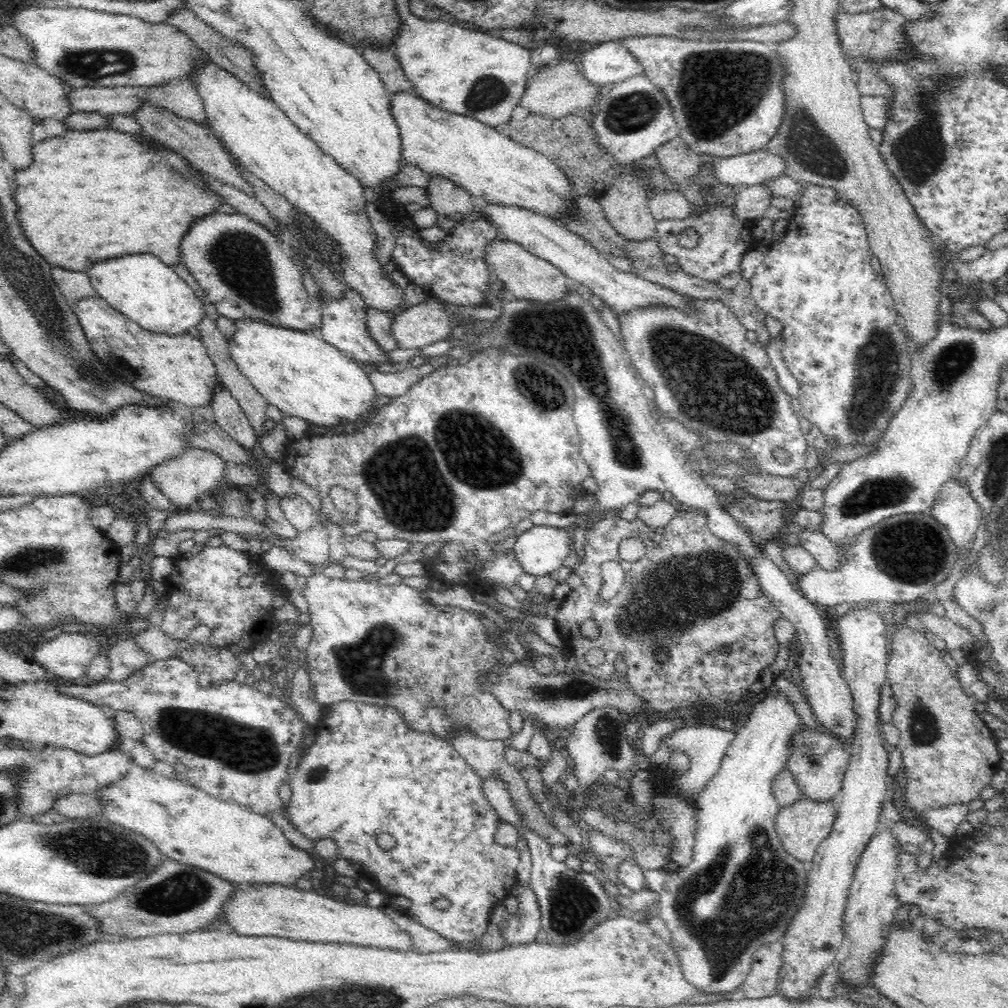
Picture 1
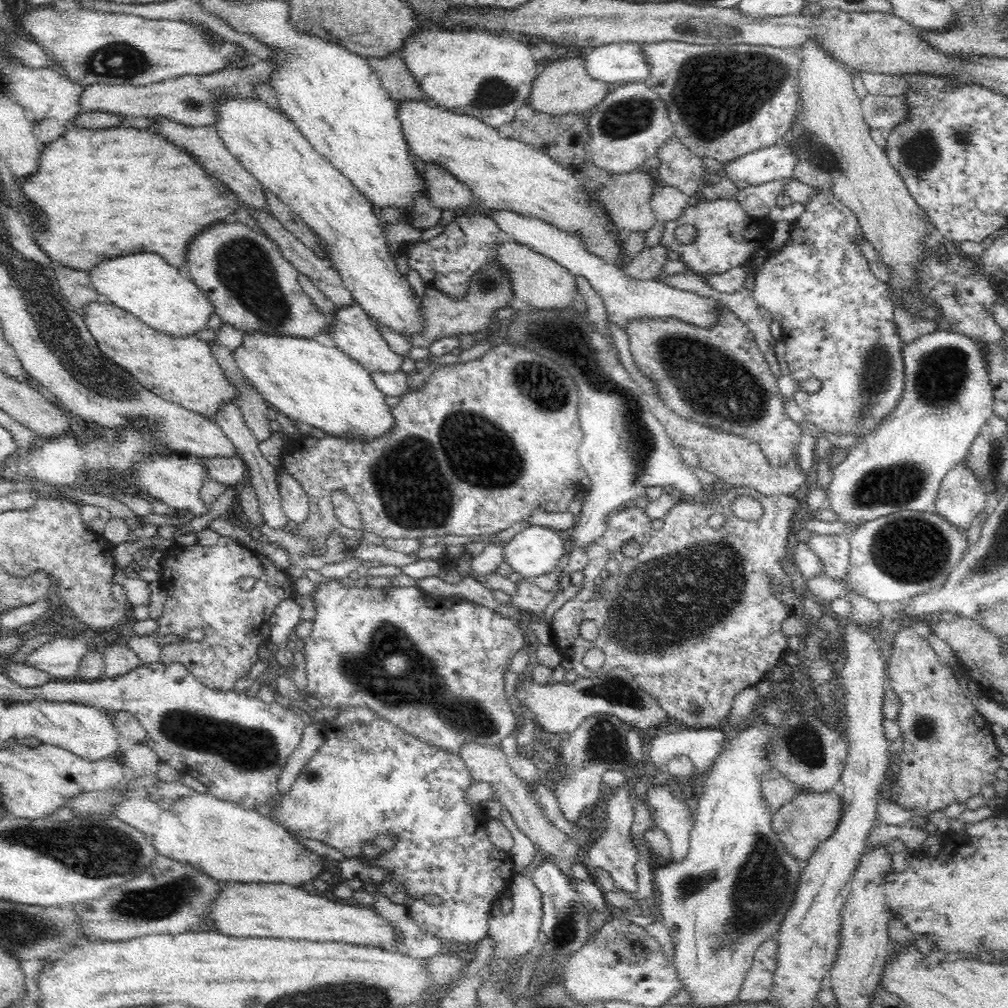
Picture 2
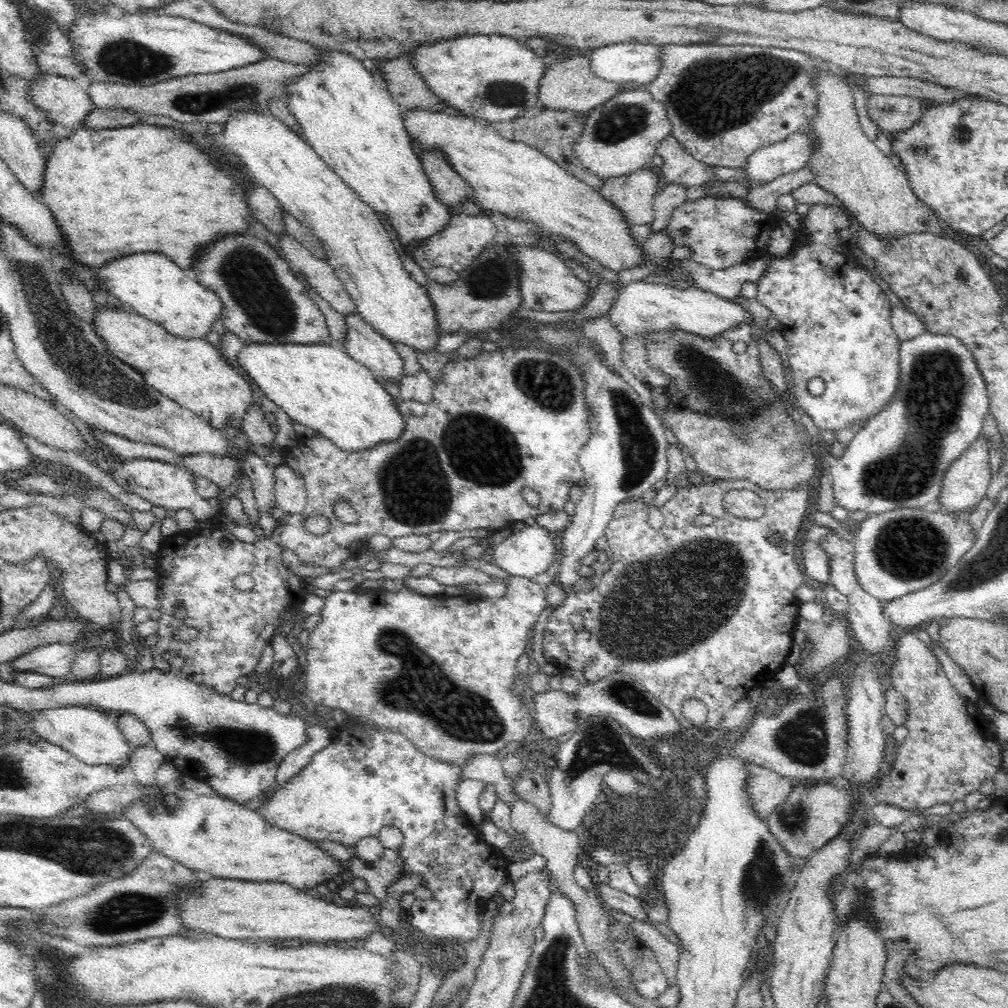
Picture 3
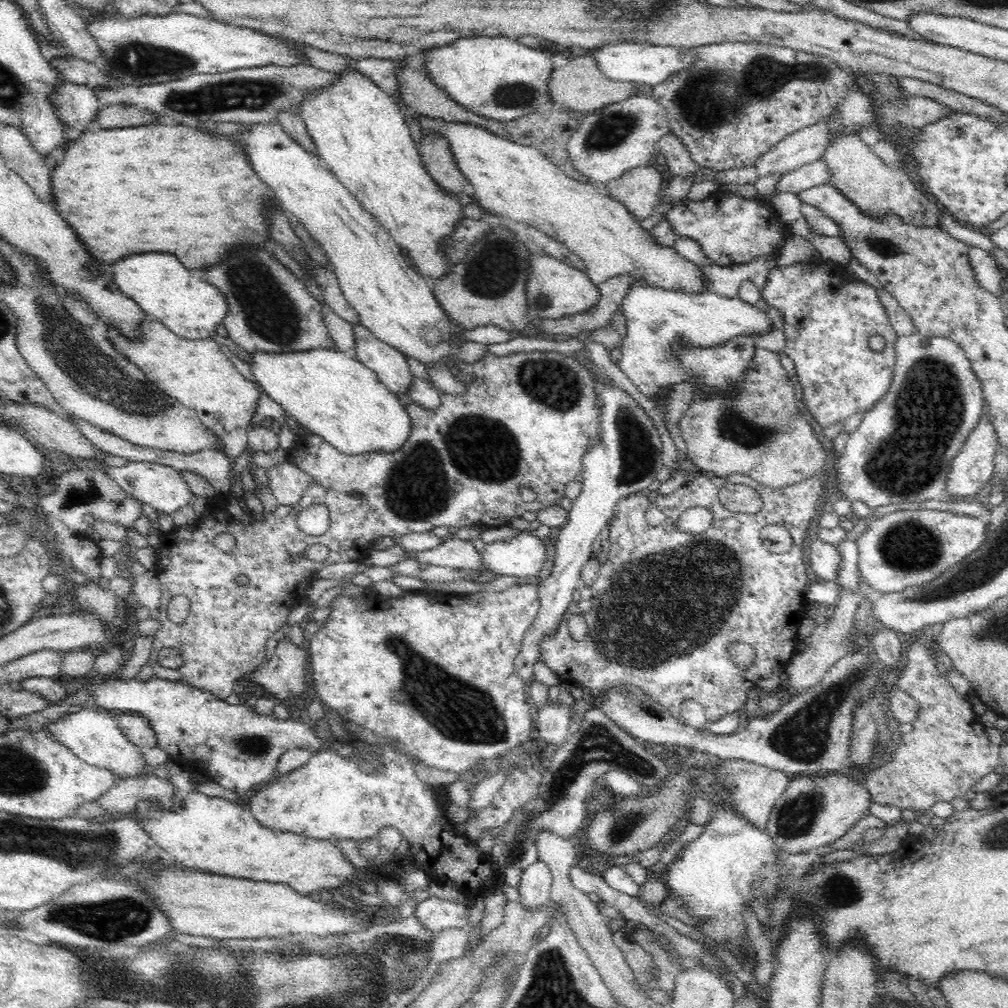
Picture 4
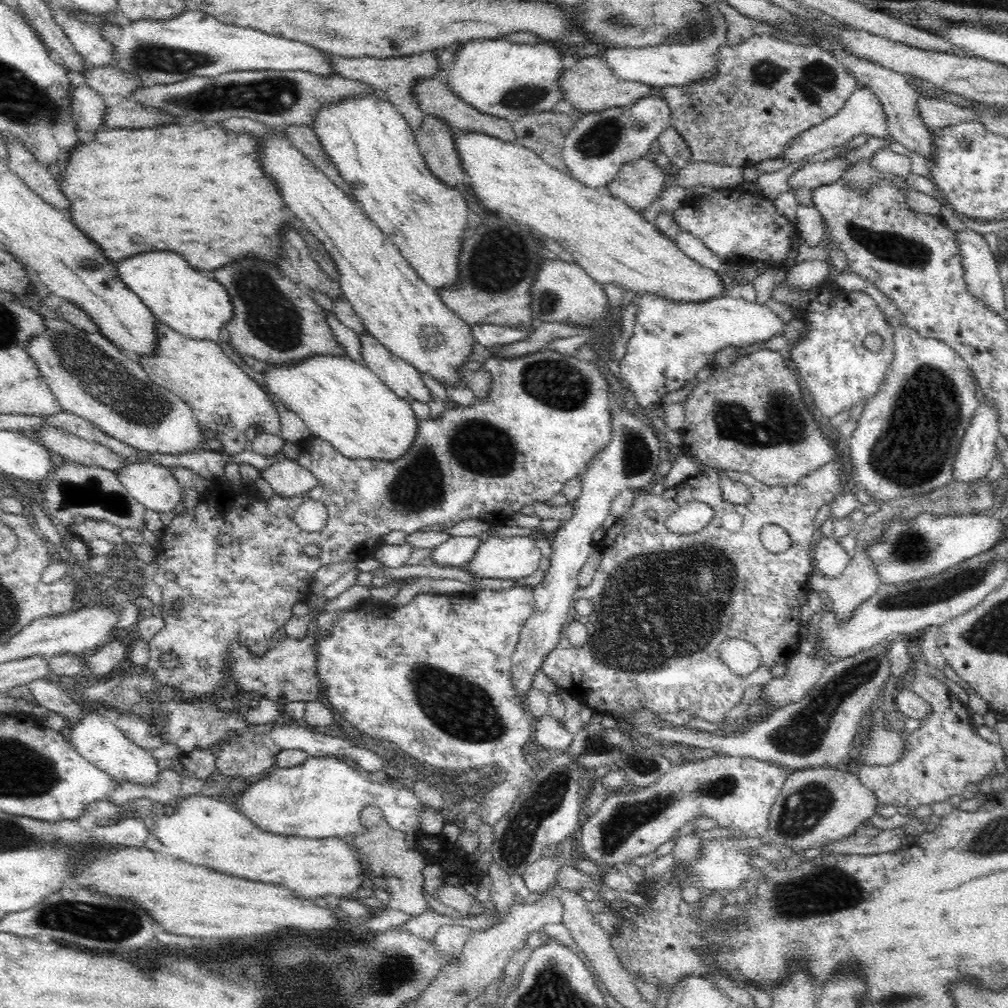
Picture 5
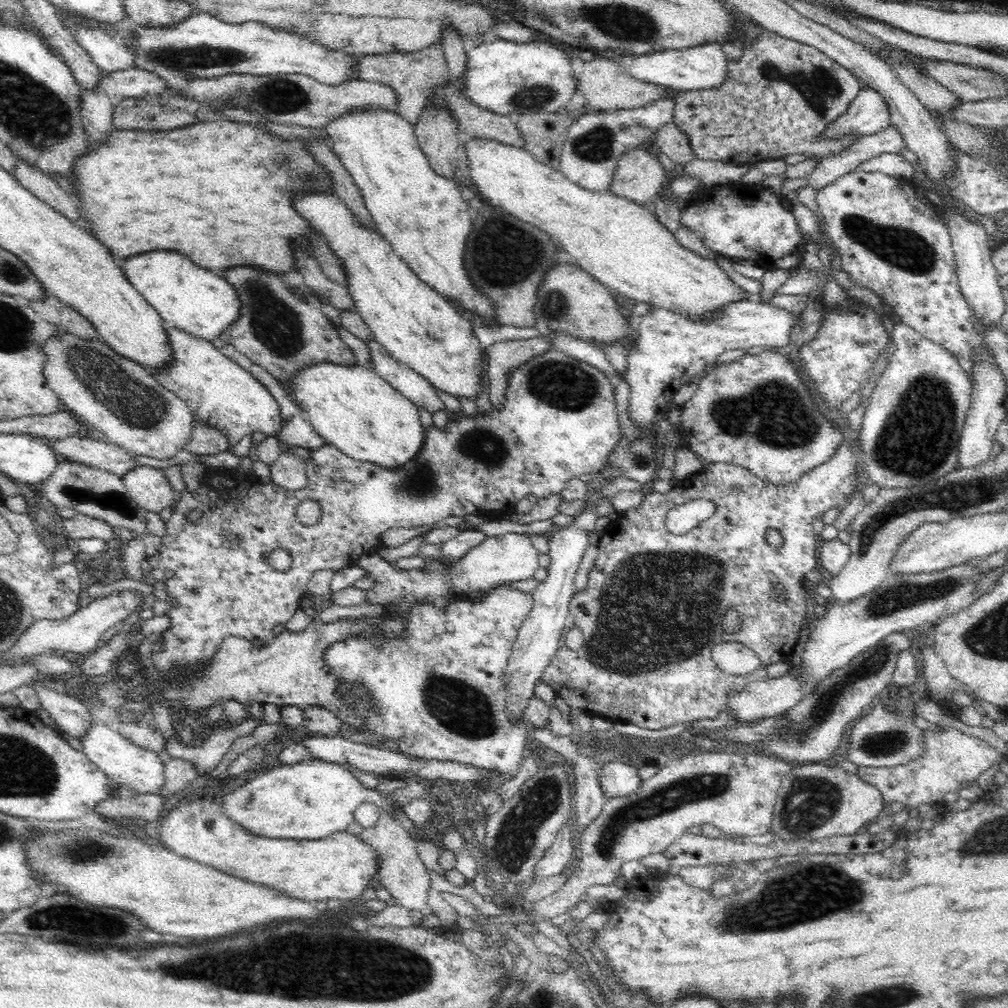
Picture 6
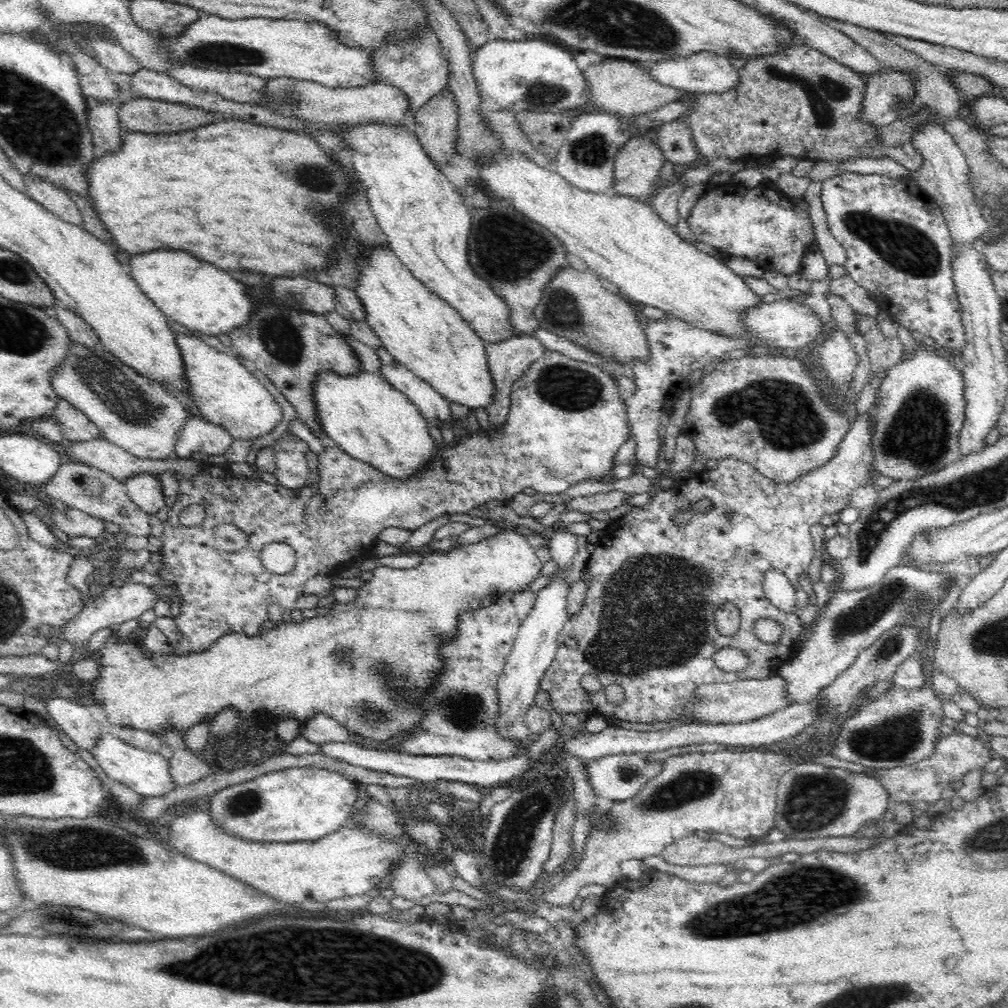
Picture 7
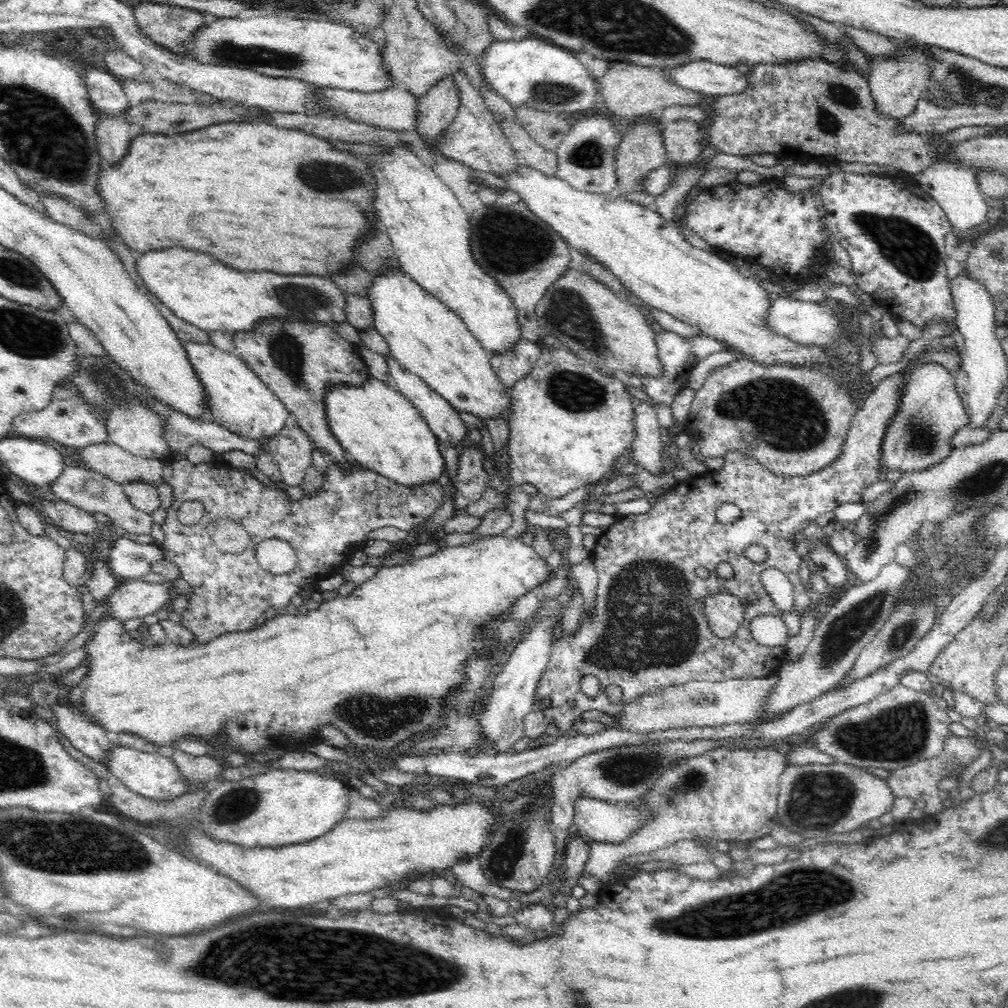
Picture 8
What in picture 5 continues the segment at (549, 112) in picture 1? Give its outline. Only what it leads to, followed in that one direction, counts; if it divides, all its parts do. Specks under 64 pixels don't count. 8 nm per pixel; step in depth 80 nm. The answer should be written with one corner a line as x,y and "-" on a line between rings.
596,56
578,59
576,66
565,68
557,83
560,90
563,90
563,100
585,114
612,107
631,105
635,100
650,94
650,85
626,78
616,78
603,58

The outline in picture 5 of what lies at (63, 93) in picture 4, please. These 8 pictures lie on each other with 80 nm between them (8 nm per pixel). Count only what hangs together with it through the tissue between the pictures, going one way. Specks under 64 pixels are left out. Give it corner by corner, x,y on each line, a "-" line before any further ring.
77,83
71,90
71,114
78,131
96,133
105,129
106,104
93,88

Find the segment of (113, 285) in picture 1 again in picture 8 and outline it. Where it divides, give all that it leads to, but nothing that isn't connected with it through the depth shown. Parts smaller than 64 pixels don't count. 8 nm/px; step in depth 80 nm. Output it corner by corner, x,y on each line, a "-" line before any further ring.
182,248
136,256
136,270
146,288
178,318
206,332
249,331
260,318
268,316
308,319
328,325
347,322
344,291
331,278
240,272
216,262
210,254
196,254

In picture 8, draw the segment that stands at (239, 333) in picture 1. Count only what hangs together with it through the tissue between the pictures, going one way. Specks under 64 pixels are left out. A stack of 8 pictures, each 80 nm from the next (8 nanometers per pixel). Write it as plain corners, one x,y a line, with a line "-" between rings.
370,376
360,386
330,385
327,393
324,403
329,429
356,464
401,485
424,484
440,477
445,461
438,449
439,438
392,383

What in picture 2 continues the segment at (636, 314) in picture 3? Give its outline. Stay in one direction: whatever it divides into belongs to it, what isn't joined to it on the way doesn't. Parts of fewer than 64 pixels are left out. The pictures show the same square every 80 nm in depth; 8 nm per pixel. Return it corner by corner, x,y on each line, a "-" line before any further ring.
489,209
484,212
500,227
502,235
505,234
518,244
523,244
534,252
556,261
575,277
582,275
586,278
592,288
603,298
609,320
623,330
630,321
637,321
644,317
676,317
680,321
692,323
698,327
711,327
715,325
719,312
722,309
729,309
715,298
704,298
695,292
674,288
663,281
632,278
623,268
609,264
600,256
592,254
592,251
588,251
586,243
578,235
544,222
540,218
528,217
514,211

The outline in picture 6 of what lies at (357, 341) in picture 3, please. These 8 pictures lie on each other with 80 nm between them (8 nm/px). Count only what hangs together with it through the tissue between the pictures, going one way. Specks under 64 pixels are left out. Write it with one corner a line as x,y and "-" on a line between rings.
374,339
366,342
372,357
373,370
386,382
389,382
398,392
408,398
417,408
425,408
433,415
436,411
443,411
446,407
440,400
437,389
428,379
420,376
408,365
397,361

